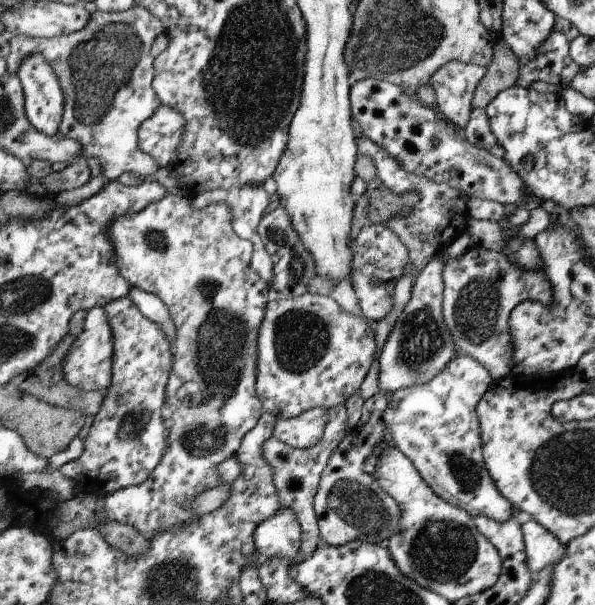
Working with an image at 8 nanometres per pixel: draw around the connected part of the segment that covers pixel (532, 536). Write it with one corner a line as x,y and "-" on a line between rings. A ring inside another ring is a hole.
532,519
523,522
521,529
526,565
532,575
562,561
562,557
566,555
567,545
562,545
562,541
558,541
554,533
550,533
545,526

